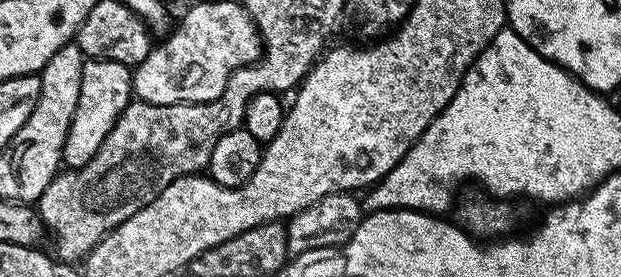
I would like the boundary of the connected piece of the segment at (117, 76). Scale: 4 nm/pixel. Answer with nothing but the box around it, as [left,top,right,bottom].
[62,58,133,168]

